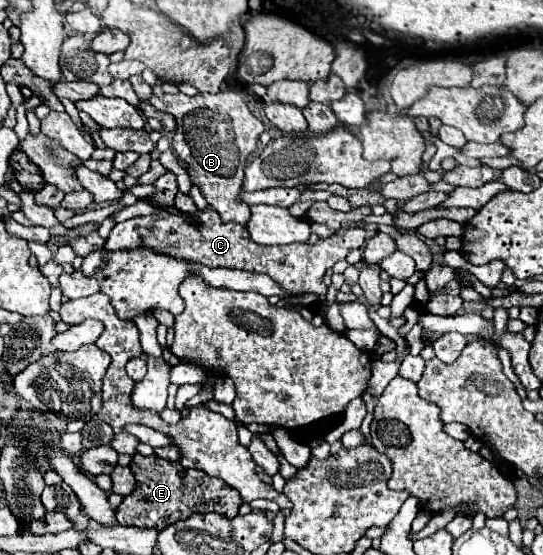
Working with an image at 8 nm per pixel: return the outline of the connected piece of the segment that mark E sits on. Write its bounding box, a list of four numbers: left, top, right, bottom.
[117,453,243,531]

